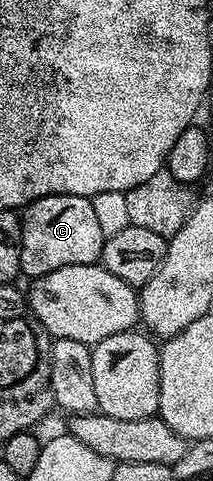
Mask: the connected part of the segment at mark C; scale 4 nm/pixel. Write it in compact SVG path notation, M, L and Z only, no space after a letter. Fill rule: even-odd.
M50 195L34 199L22 212L21 265L24 276L38 277L53 273L65 265L89 265L103 258L103 234L85 195Z

